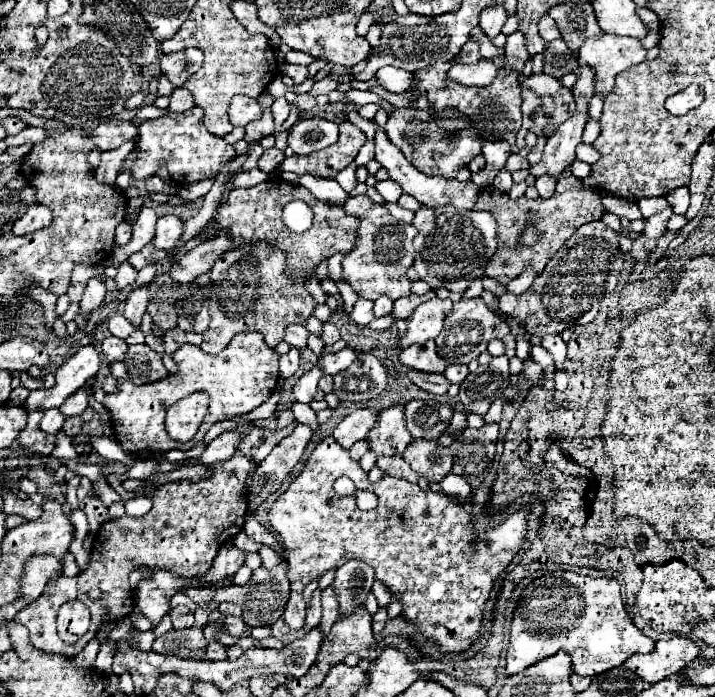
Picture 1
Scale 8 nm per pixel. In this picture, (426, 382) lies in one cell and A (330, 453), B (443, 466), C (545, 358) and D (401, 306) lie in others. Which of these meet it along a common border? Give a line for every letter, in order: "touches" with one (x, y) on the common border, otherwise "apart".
A: apart
B: apart
C: apart
D: apart

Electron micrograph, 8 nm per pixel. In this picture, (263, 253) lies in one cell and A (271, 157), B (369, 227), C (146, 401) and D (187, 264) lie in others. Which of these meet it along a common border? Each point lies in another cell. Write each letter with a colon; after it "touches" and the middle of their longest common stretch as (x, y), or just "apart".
A: apart
B: apart
C: touches (236, 336)
D: touches (216, 260)

